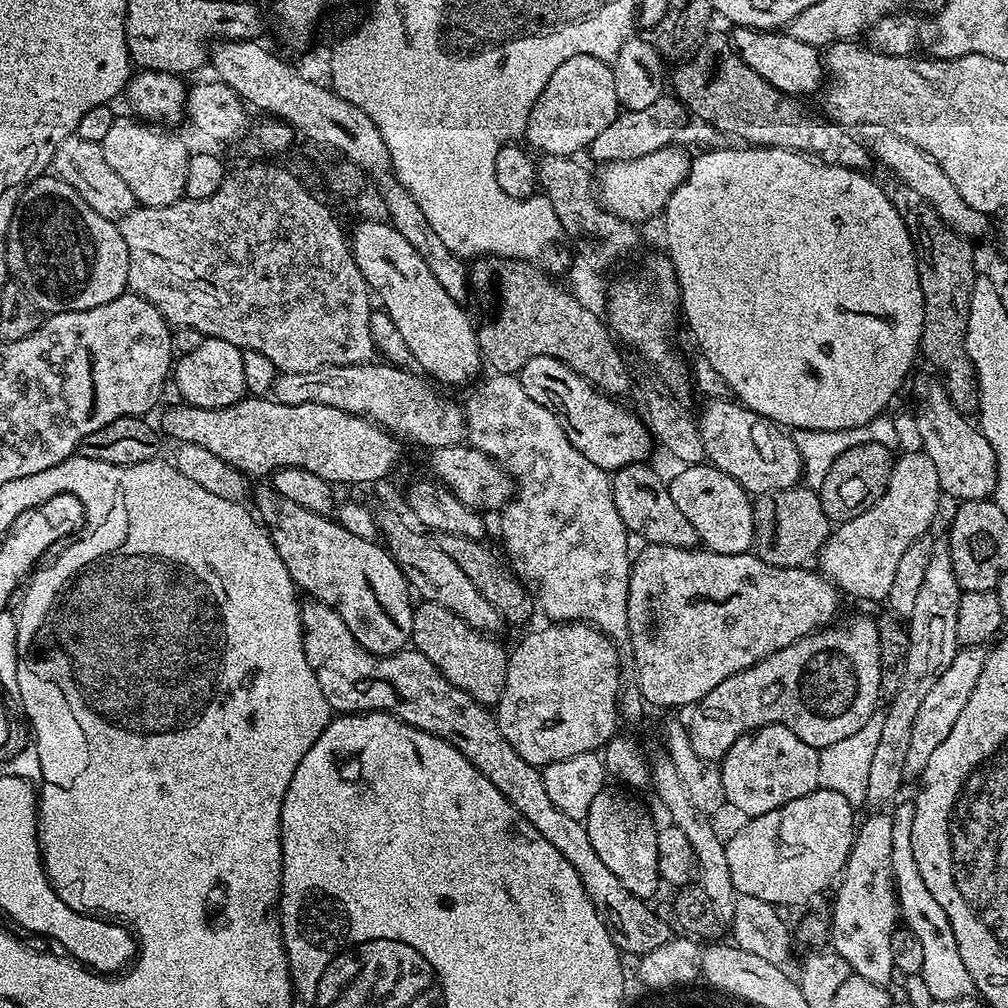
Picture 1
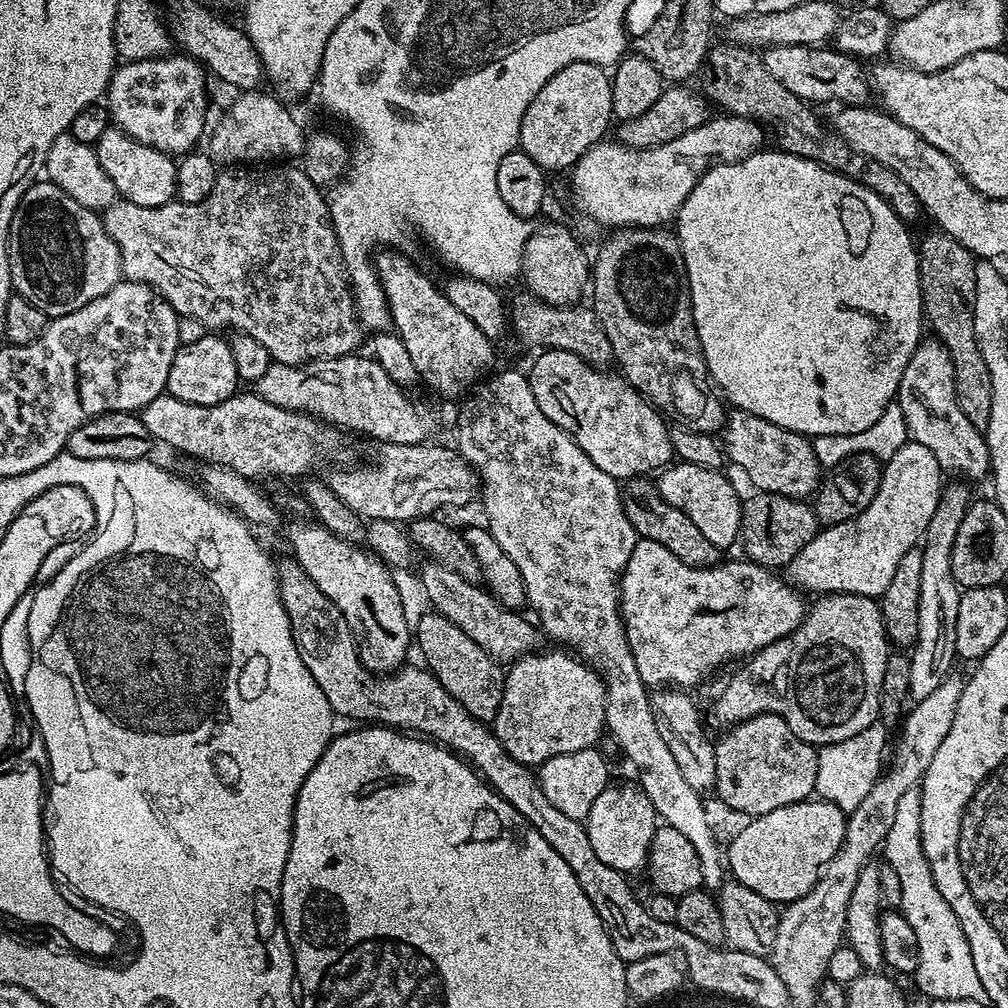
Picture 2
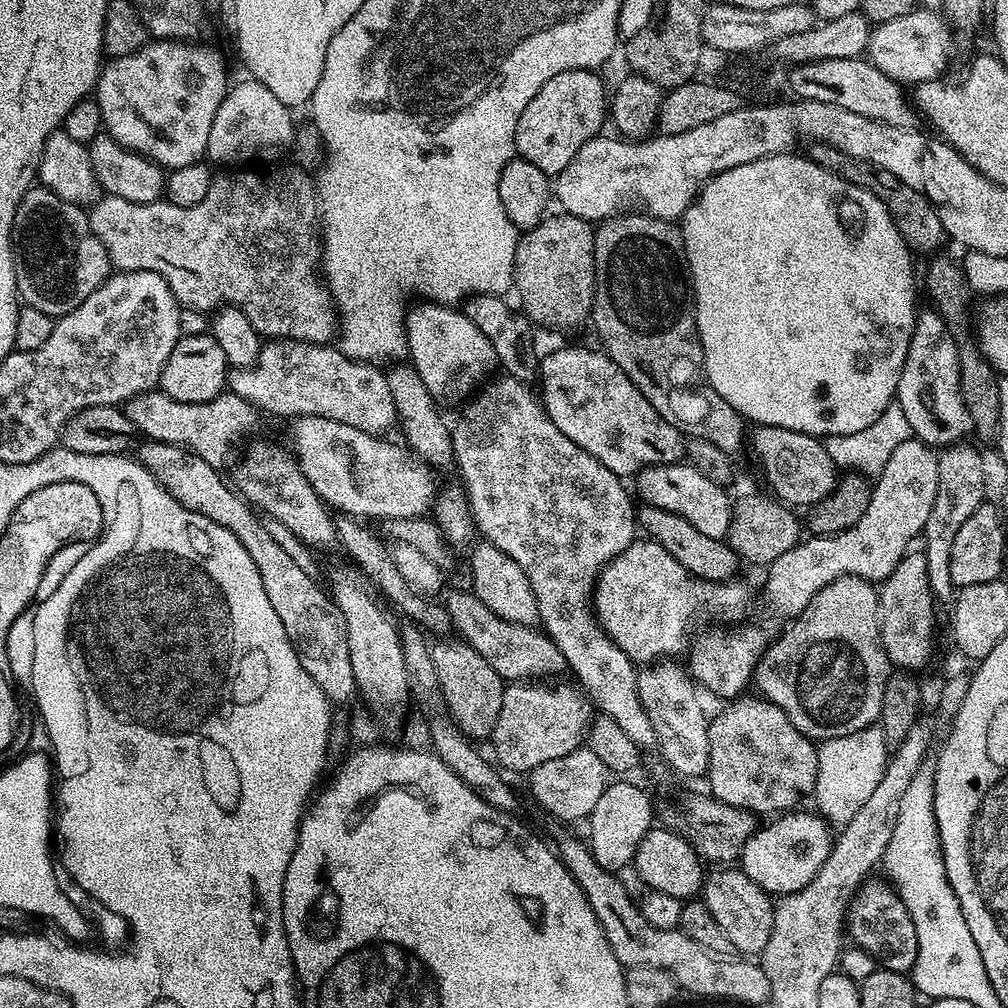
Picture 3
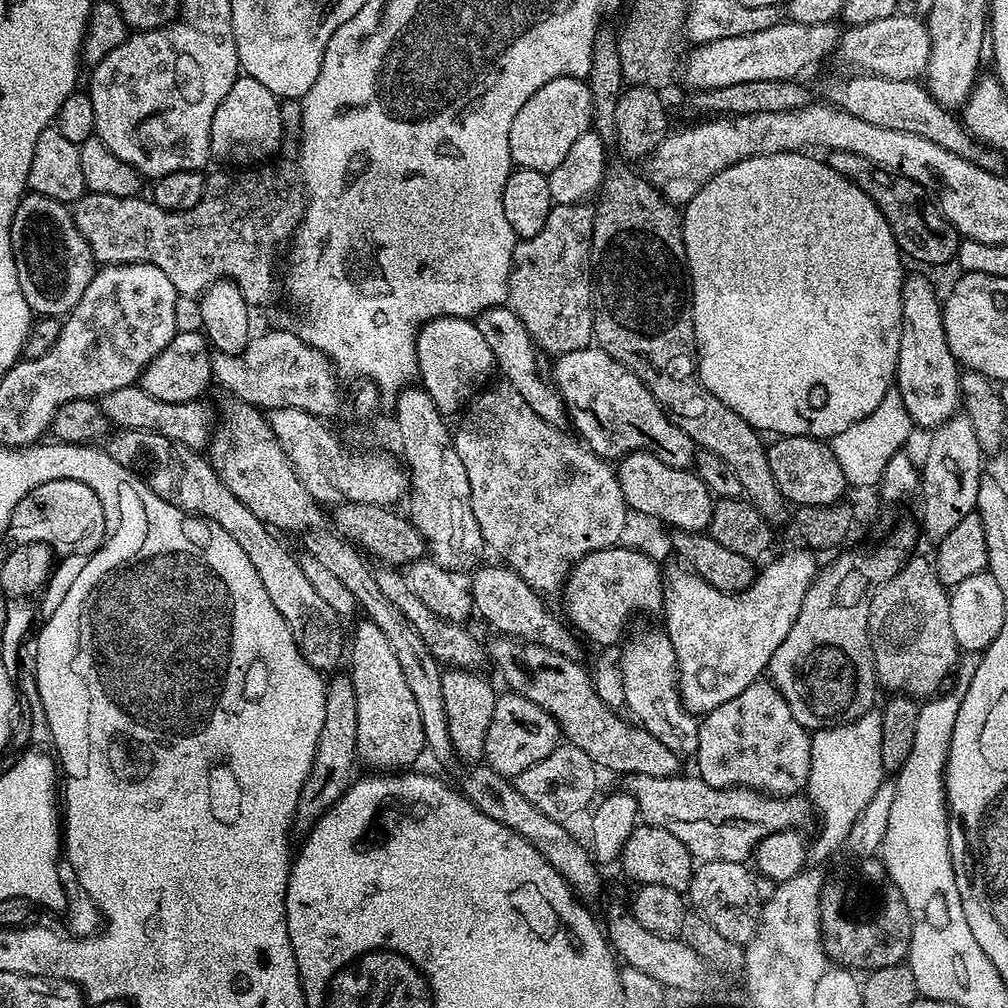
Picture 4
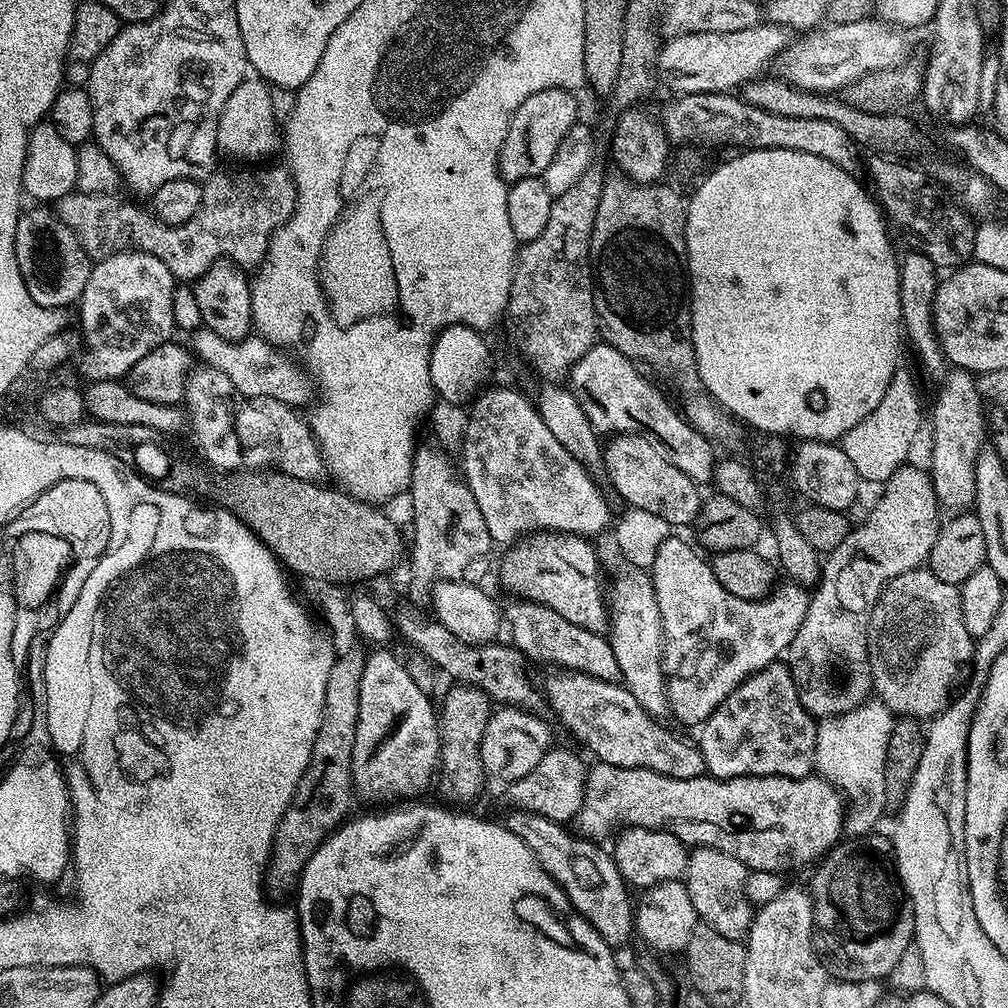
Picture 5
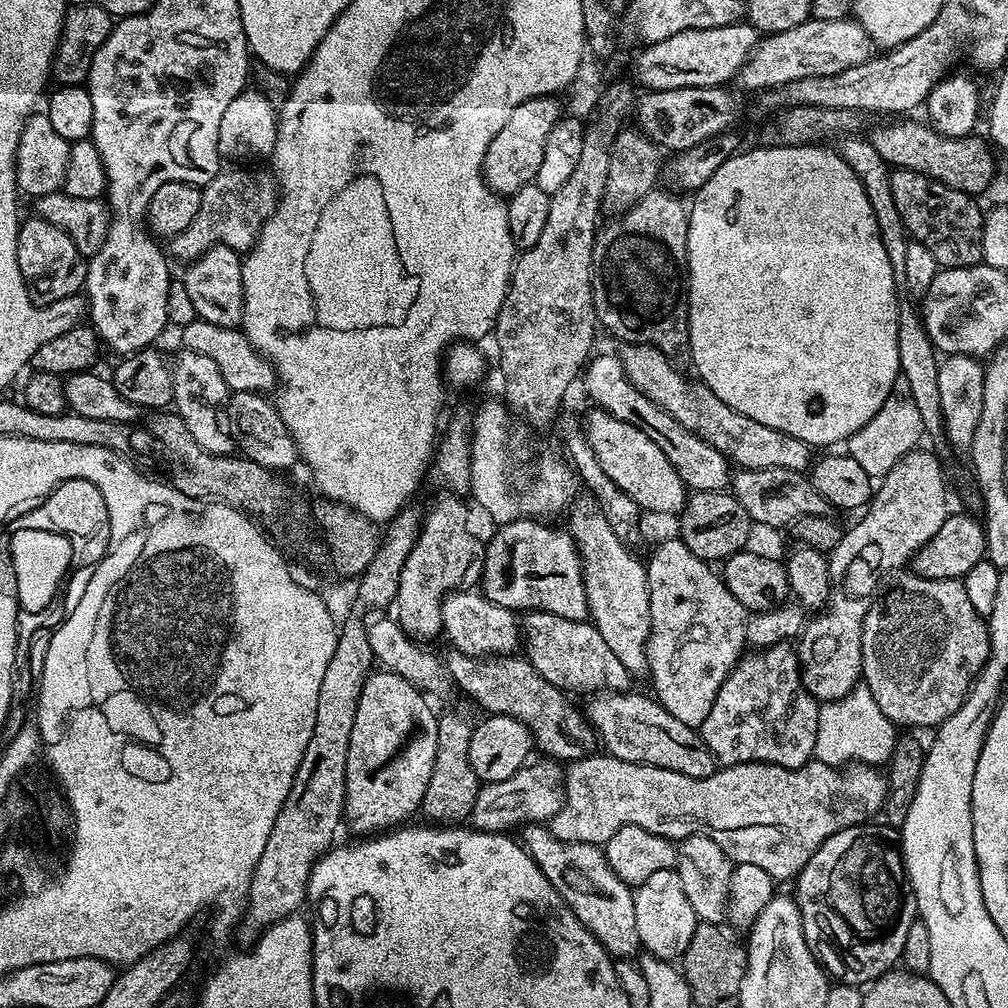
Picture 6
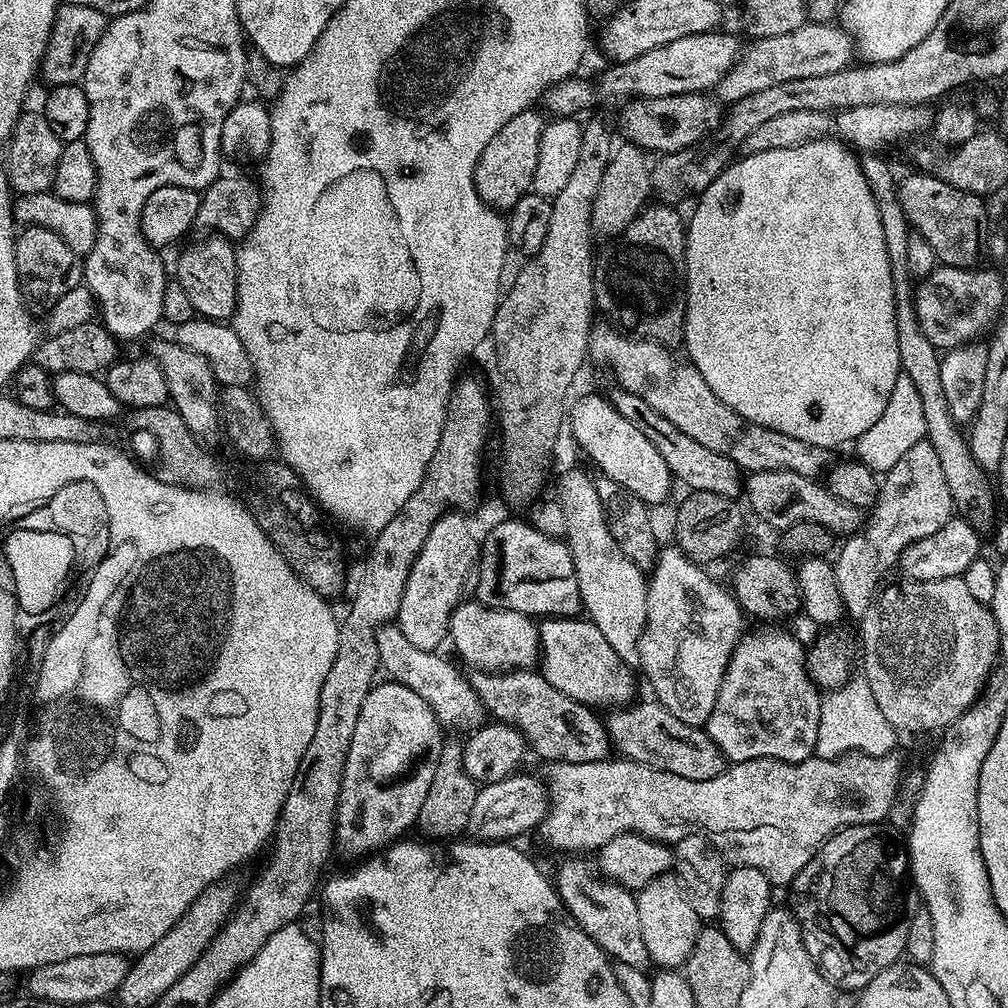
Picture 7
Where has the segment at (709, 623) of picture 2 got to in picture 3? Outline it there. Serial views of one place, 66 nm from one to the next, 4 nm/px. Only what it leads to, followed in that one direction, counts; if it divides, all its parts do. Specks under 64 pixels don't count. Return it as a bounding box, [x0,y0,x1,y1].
[594,538,752,666]

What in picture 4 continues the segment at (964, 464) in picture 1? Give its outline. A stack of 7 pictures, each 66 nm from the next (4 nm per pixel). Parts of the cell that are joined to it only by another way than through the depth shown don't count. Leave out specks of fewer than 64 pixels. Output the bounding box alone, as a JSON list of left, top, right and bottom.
[895,272,962,430]

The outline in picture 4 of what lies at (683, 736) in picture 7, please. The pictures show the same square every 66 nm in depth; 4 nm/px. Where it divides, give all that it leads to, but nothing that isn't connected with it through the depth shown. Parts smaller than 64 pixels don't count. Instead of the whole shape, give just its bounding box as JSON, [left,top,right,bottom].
[486,634,682,776]

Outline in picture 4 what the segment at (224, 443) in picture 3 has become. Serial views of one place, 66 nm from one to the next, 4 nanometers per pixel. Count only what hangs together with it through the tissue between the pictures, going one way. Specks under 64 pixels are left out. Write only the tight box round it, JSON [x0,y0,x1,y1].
[99,383,214,450]

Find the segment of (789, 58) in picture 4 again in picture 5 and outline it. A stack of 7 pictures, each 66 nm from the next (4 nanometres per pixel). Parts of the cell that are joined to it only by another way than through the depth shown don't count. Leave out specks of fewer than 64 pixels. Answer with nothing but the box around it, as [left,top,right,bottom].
[656,22,790,93]

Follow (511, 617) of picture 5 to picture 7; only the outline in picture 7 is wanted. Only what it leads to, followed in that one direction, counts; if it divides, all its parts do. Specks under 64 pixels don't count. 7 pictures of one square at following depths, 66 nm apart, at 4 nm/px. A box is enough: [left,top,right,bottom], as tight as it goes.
[539,618,636,710]

